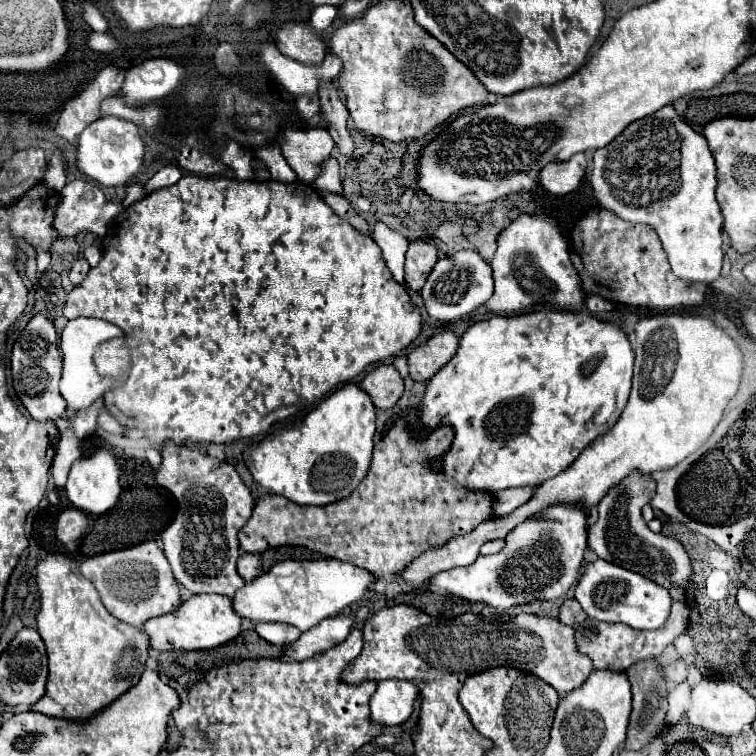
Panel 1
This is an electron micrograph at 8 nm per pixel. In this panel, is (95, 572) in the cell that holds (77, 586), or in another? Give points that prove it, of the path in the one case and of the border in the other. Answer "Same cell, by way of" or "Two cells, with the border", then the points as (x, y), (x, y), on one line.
Two cells, with the border (79, 561), (82, 576), (93, 583), (95, 589), (99, 592), (105, 609), (117, 619), (137, 627)

